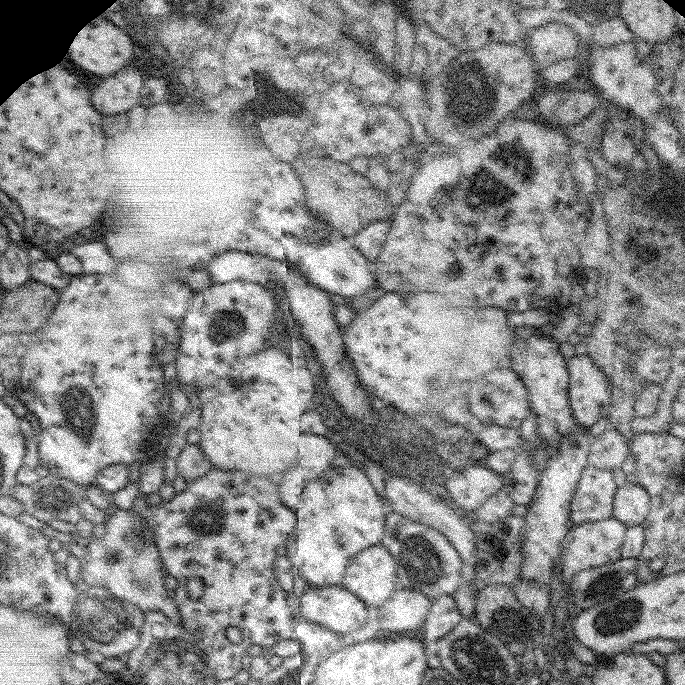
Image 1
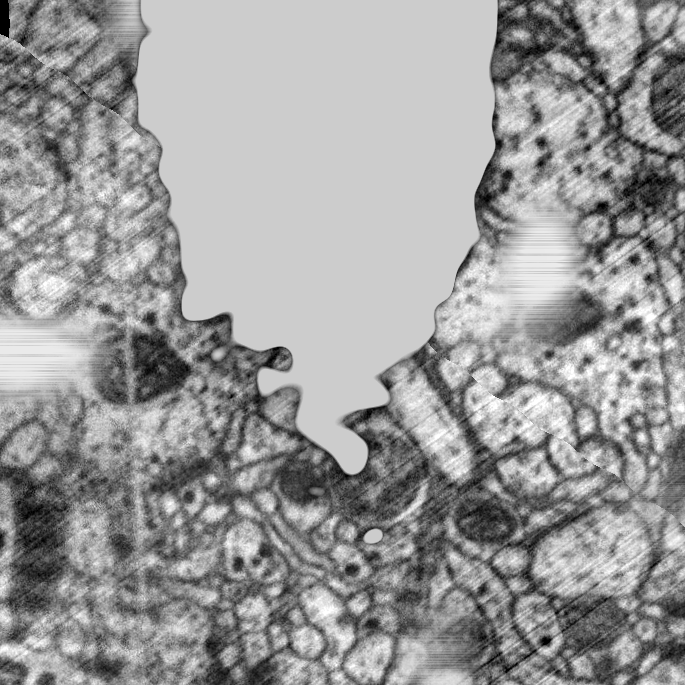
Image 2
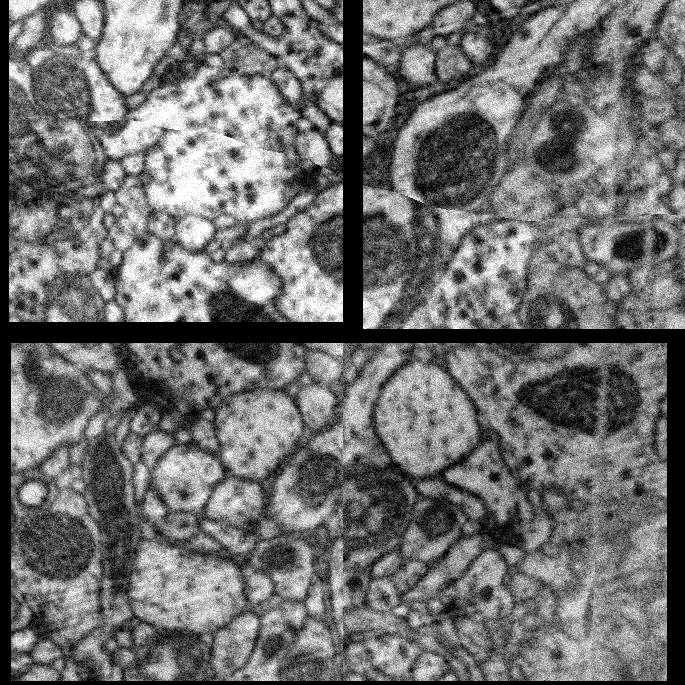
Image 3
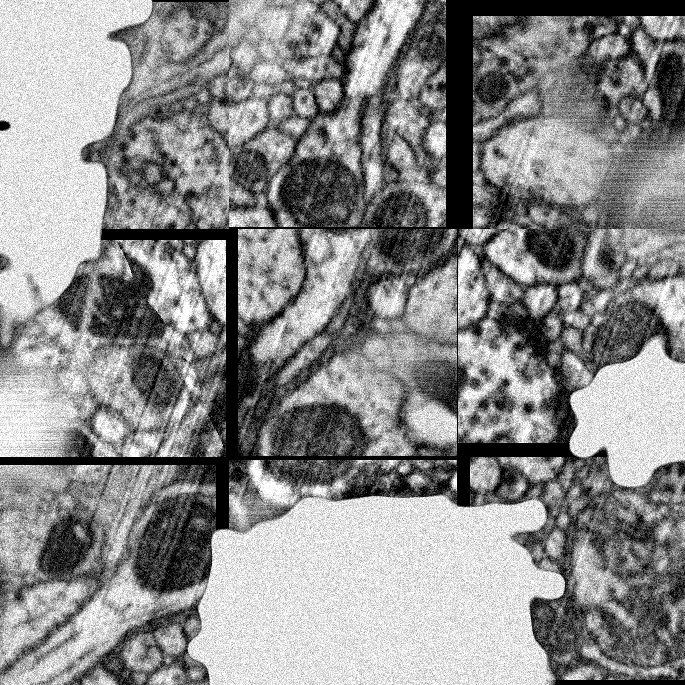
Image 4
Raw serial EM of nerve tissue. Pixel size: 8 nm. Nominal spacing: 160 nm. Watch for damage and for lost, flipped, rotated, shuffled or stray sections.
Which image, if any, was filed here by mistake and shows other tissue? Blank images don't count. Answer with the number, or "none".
none

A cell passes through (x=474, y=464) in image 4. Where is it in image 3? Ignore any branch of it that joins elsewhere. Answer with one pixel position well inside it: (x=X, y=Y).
(x=195, y=233)

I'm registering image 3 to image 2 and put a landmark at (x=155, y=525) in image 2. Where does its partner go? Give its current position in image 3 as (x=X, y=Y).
(x=577, y=553)

